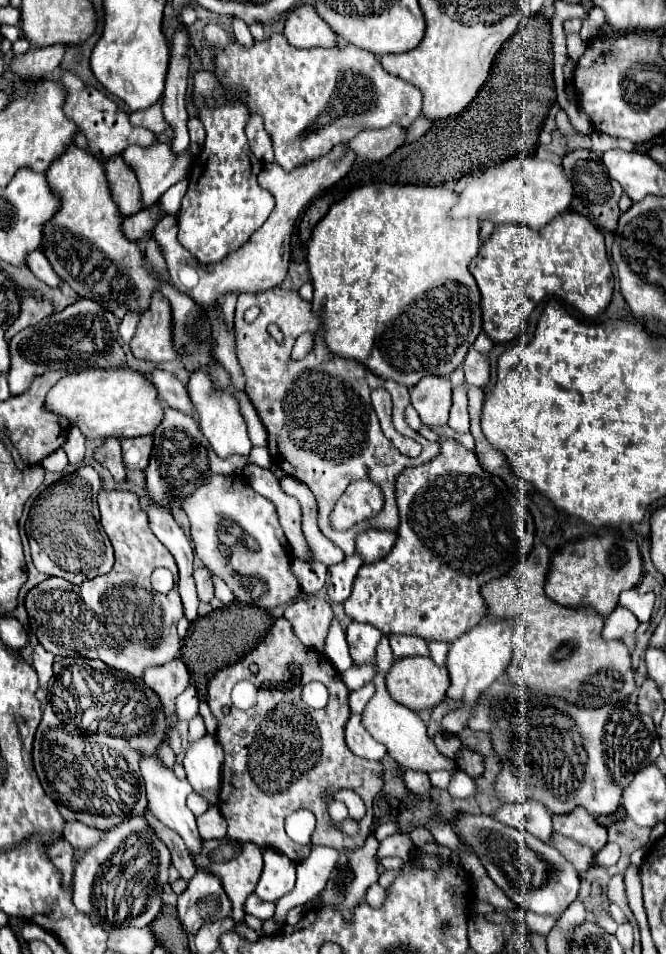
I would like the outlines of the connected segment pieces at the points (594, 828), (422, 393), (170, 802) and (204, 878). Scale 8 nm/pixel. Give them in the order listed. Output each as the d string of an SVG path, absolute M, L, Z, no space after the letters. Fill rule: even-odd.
M574 809L568 815L552 815L552 823L554 829L564 835L564 837L572 837L574 841L588 845L592 851L600 851L606 841L606 827L598 825L594 817L590 817L584 809Z
M428 375L410 389L412 405L424 425L446 425L452 405L452 385L448 377Z
M142 757L140 761L140 769L142 769L142 777L146 781L146 793L148 793L148 807L150 811L164 823L168 825L170 829L174 829L186 843L190 855L198 855L202 851L202 839L198 835L198 829L196 829L196 819L194 819L194 813L186 807L186 797L194 791L190 787L187 779L181 780L174 775L174 771L166 769L158 757Z
M198 871L188 883L188 889L178 897L182 929L188 935L194 935L206 923L206 911L216 911L216 919L222 919L230 915L232 903L218 875L210 871Z

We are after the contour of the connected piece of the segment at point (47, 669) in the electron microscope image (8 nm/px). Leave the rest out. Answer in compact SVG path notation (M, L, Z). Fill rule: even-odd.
M36 645L36 649L34 649L34 669L38 671L40 687L46 685L50 681L50 677L54 675L52 665L54 665L54 655L48 653L42 645Z

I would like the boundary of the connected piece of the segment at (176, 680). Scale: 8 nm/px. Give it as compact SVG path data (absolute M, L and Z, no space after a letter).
M174 659L166 665L146 669L142 679L160 697L166 713L170 715L170 711L174 711L176 697L186 689L186 685L190 681L190 673L182 659Z

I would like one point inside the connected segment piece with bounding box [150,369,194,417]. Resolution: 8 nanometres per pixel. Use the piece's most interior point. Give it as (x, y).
(172, 390)

